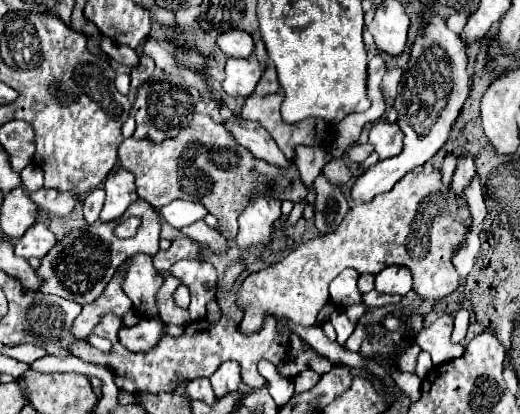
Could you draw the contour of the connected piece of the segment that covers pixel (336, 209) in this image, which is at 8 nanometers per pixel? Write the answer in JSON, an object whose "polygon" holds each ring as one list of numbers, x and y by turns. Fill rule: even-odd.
{"polygon":[[318,176,314,182,314,188,318,192,316,198,316,216,314,224,320,230,320,234,330,234,336,230,340,220,350,212,350,204,340,188,332,186,324,176]]}

